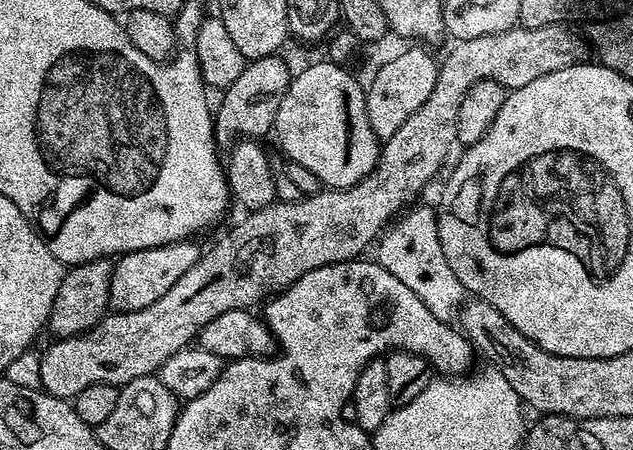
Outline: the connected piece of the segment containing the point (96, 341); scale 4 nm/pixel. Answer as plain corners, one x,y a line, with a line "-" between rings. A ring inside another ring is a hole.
566,25
546,26
545,28
529,28
528,30
516,28
506,30
500,34
490,34
489,36
477,36
473,40
465,40
464,42
456,41
455,47
447,54
447,59
439,62
439,75
437,76
437,84
433,84
433,92
429,92
429,100
425,100
425,104
421,104
421,108
417,108
417,112
413,112
413,116
409,116
409,120
405,120
405,124
401,124
401,128
397,128
397,132
393,132
393,136
389,136
382,143
379,151
379,162
375,165
375,169
370,170
363,179
357,184
353,184
344,190
336,190
334,188
323,188
314,194
308,194
301,199
300,202
280,202
278,200
270,202
265,208
250,211
211,251
202,253
197,264
193,264
193,268
189,268
189,272
185,272
185,276
181,276
181,280
177,280
177,284
173,284
173,288
169,288
169,292
165,292
165,296
161,296
161,300
153,300
153,304
149,304
140,310
125,310
122,312
111,312
102,317
94,327
84,331
82,334
75,334
71,338
60,338
52,341
52,346
47,351
42,351
40,362
40,387
46,393
51,394
54,398
65,398
74,400
81,391
89,388
89,384
109,384
110,386
125,387
133,380
138,378
146,378
154,375
160,369
160,366
167,358
173,356
178,350
182,350
198,335
199,331
205,328
211,320
216,320
217,316
222,316
225,312
233,312
234,310
250,311
259,301
270,299
279,293
280,290
286,290
297,280
301,280
301,276
305,276
309,272
313,272
322,266
332,266
338,262
349,262
360,257
359,254
367,245
370,244
384,231
388,225
387,220
406,202
417,197
427,185
435,178
435,173
443,166
443,161
447,158
447,153
454,147
457,142
455,133
455,121
457,120
457,112
461,108
461,100
465,96
465,92
473,86
475,82
481,80
497,80
497,84
506,86
508,91
517,88
525,88
525,84
537,80
541,76
545,76
549,72
557,72
561,68
569,68
570,66
580,65
584,61
583,58
587,54
587,48
582,40
574,34
574,29
568,28

